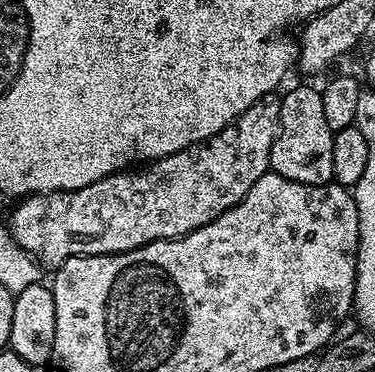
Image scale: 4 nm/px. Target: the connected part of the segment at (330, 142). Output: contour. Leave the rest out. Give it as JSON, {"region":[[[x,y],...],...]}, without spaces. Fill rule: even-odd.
{"region":[[[296,86],[280,98],[280,131],[270,152],[270,170],[298,184],[326,186],[333,181],[334,140],[322,109],[322,94],[315,86]]]}

